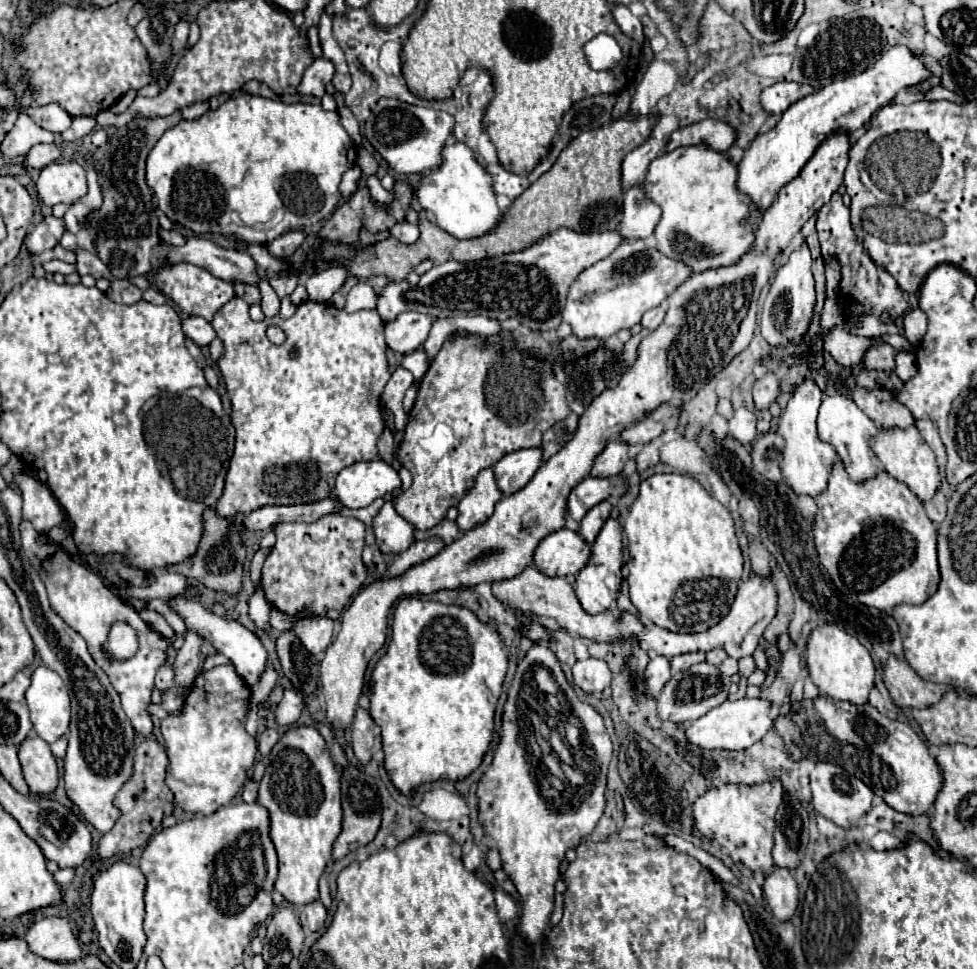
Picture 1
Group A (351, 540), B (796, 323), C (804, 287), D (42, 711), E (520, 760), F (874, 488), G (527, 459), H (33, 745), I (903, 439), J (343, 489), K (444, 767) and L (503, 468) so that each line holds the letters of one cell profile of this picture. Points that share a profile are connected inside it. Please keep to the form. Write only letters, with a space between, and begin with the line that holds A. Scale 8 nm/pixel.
A
B C
D
E
F
G L
H
I
J
K

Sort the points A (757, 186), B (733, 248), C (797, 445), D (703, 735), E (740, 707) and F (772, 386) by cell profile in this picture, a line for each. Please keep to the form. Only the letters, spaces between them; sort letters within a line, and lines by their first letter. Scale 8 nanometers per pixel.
A
B
C
D E
F

